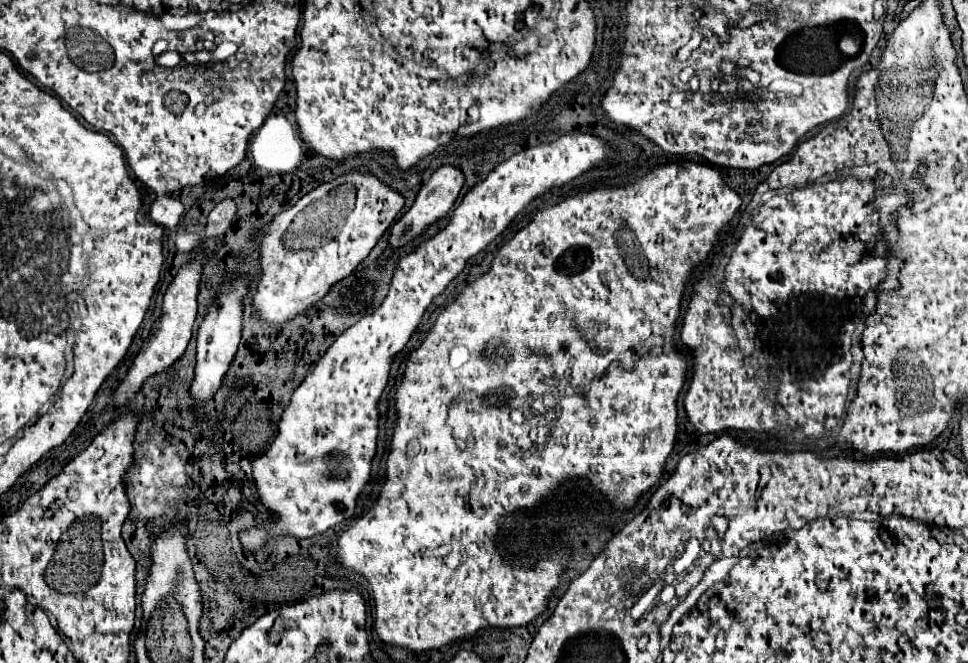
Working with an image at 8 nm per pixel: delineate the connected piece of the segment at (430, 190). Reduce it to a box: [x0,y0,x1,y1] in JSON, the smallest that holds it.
[389,164,465,248]

